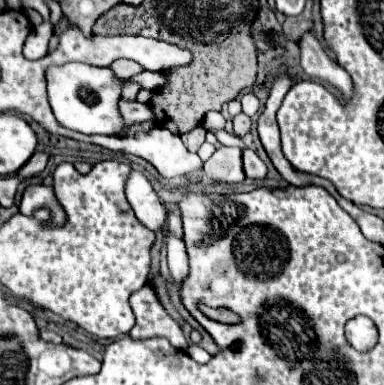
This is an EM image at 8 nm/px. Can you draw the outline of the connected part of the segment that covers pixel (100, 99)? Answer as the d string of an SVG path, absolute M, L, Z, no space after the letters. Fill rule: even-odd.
M68 63L64 67L50 67L46 73L46 81L48 81L48 89L50 89L48 97L50 97L54 117L58 119L60 125L64 125L72 131L86 133L86 135L96 133L96 135L130 137L130 135L146 133L154 127L152 121L142 121L142 123L132 123L132 125L126 125L122 121L118 101L122 97L122 89L124 89L126 81L118 79L114 75L114 71L108 67L96 69L96 67L82 65L82 63Z

